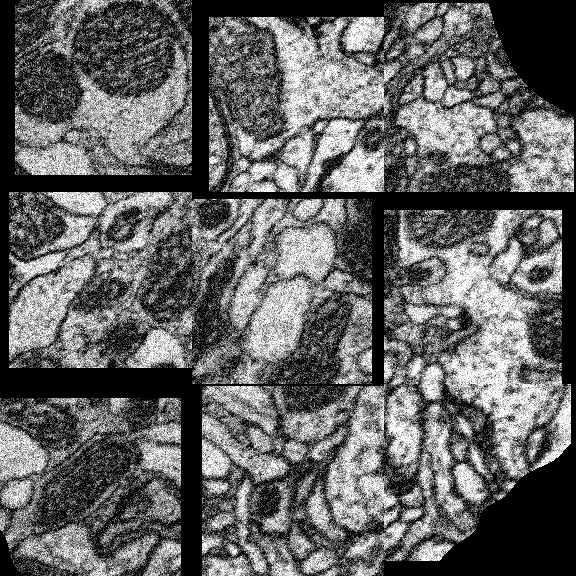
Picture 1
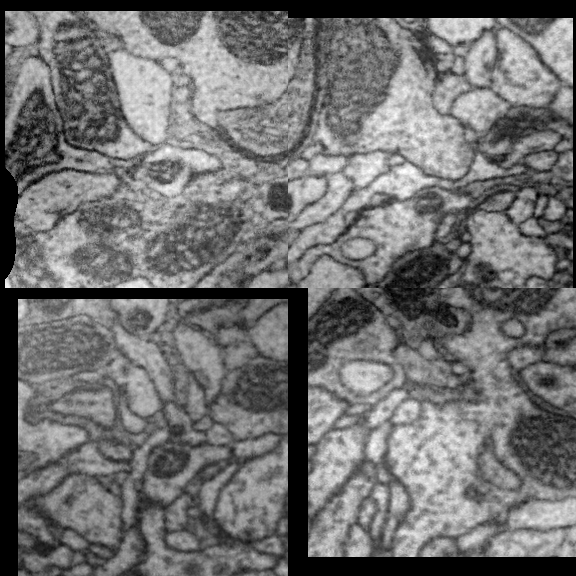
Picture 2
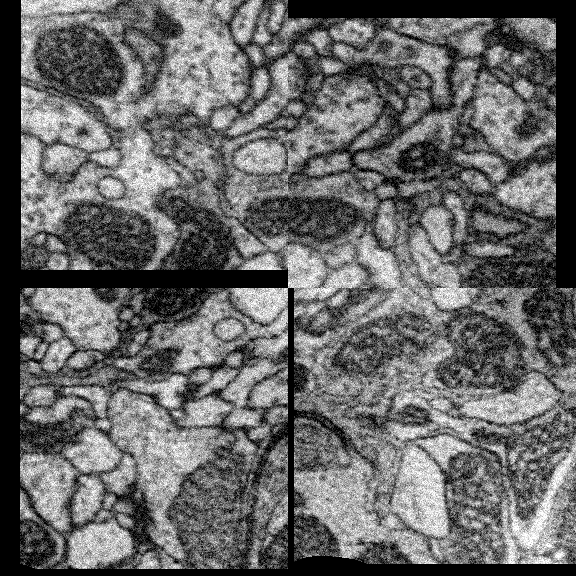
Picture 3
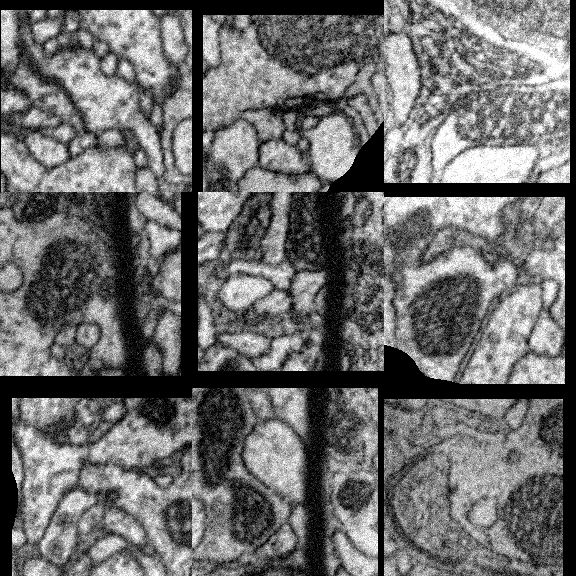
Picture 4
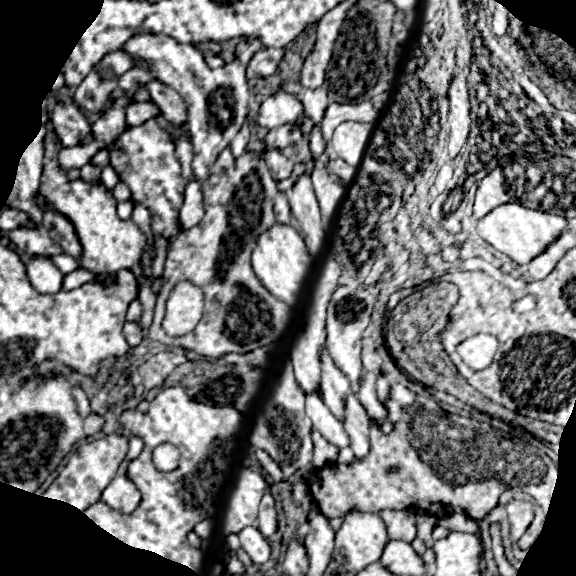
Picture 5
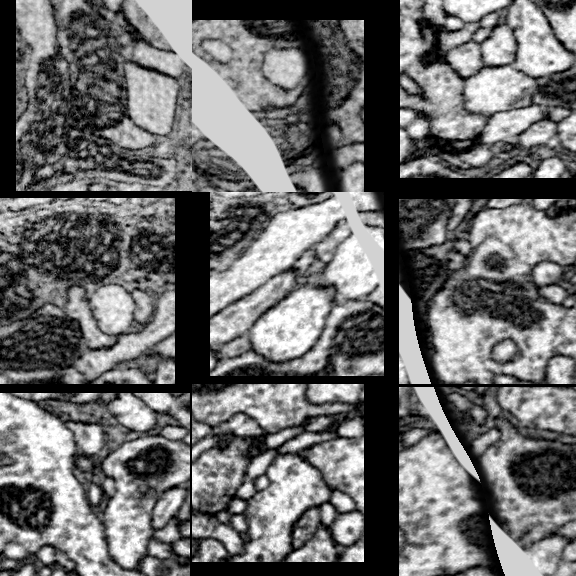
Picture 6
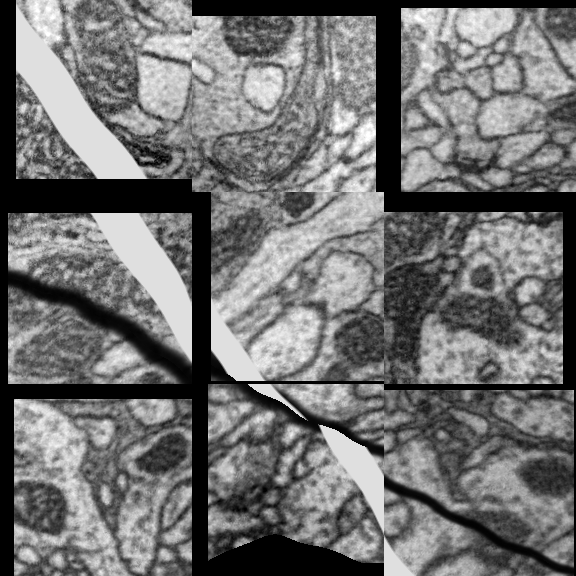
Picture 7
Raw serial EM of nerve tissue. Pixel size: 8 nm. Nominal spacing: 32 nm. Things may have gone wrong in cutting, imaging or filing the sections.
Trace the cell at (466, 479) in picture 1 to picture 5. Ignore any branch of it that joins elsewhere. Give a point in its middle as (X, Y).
(9, 219)

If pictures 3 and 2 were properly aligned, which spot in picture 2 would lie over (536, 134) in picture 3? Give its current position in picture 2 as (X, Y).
(57, 498)

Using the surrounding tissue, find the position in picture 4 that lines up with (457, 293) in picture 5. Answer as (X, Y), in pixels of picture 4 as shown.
(444, 462)

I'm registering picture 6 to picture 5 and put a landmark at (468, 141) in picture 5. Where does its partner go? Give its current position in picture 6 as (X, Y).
(89, 174)

